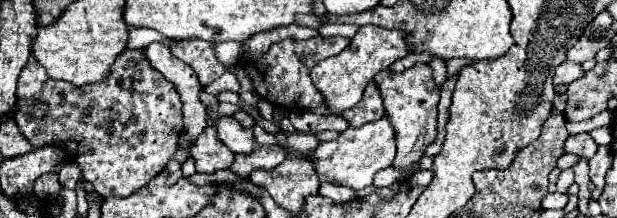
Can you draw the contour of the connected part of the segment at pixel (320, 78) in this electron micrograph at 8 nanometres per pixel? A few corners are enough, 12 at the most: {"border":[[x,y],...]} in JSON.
{"border":[[361,26],[343,54],[311,70],[327,108],[361,100],[367,82],[411,54],[405,32]]}

